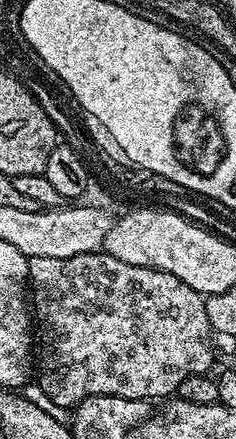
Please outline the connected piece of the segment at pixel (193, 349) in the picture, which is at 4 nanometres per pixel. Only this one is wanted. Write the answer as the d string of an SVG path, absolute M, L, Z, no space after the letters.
M98 250L87 254L75 254L75 258L32 258L29 260L27 284L31 289L31 308L35 313L35 328L39 333L39 352L41 348L41 392L50 400L48 403L54 409L72 410L79 402L92 396L118 396L128 400L153 402L156 401L156 396L172 397L179 384L188 376L203 375L210 371L209 367L213 364L213 348L209 345L211 329L207 322L205 297L200 292L191 290L187 282L179 282L175 274L167 274L154 268L131 266L127 262L119 262L119 258L109 255L104 250Z

